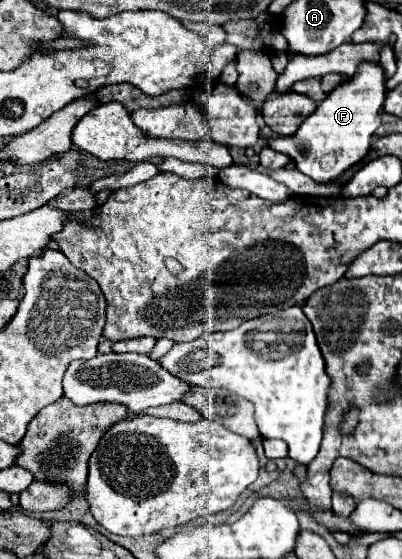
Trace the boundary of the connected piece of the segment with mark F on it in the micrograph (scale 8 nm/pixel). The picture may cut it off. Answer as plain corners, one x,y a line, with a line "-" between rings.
361,61
353,79
349,77
327,99
319,103
315,113
311,113
297,133
291,139
273,139
269,137
269,145
275,151
287,153
297,169
311,177
313,181
327,183
337,179
343,171
347,171
353,163
359,163
371,145
371,139
381,125
381,113
385,103
385,71
379,61

